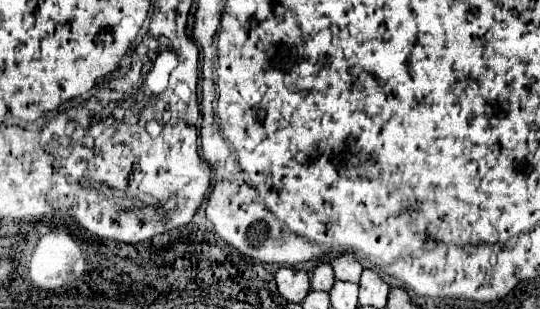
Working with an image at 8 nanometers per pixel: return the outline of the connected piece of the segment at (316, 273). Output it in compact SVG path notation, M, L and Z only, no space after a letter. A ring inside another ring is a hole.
M319 262L311 272L311 288L329 292L329 286L333 286L333 268L327 262Z

